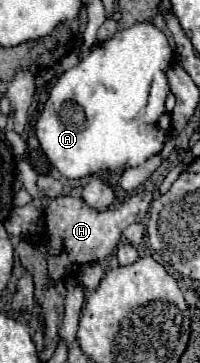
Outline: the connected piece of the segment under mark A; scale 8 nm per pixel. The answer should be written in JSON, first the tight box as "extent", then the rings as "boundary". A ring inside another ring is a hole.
{"extent":[35,22,173,178],"boundary":[[[137,22],[95,44],[77,66],[61,74],[37,120],[35,134],[49,162],[65,178],[83,178],[103,170],[119,174],[159,154],[171,130],[171,114],[165,110],[165,98],[171,92],[165,68],[171,60],[173,50],[153,22]],[[139,58],[163,60],[151,66],[155,72],[149,82],[147,102],[141,106],[135,98]]]}

